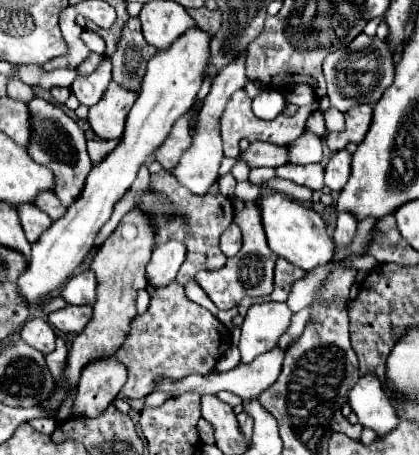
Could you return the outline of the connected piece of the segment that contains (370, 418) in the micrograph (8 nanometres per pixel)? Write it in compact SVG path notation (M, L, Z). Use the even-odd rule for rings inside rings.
M365 374L359 378L349 392L349 404L359 416L359 424L375 430L379 436L391 434L401 422L375 374Z

